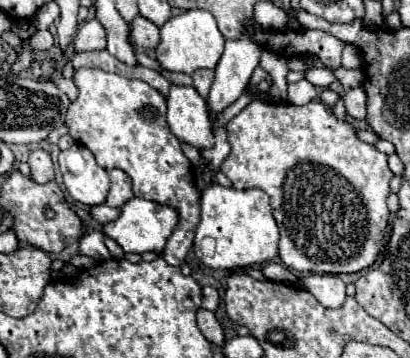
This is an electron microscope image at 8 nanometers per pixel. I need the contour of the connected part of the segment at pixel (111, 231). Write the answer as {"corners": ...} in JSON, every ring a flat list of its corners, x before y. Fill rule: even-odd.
{"corners":[[133,197,131,201,127,201,121,207,119,217,115,221,107,223,103,227,103,231,125,253,131,253,131,251,133,253,145,253,145,251,157,251,157,253,161,253,161,249,165,247,165,241,171,235,171,231,173,231,175,225,177,225,177,211,175,209,171,209,167,205,159,205,159,203,147,201,147,199]]}

